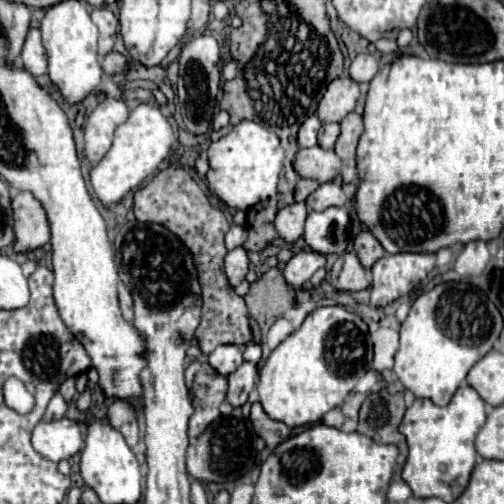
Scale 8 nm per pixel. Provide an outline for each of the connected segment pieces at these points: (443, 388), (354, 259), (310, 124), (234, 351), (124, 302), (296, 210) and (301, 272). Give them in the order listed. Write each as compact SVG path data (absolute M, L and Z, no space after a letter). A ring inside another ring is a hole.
M444 282L416 298L400 328L400 350L394 374L406 390L428 398L436 406L452 400L468 370L492 350L502 332L502 316L488 296L466 282Z
M344 252L344 254L338 256L338 260L332 266L330 284L336 290L352 292L352 290L368 288L370 278L368 278L368 272L362 268L358 256L354 252Z
M310 116L308 120L304 120L304 124L298 130L298 146L300 148L316 146L316 134L318 134L320 126L322 126L322 122L318 120L318 116Z
M222 344L218 346L210 356L208 356L208 362L212 364L212 368L222 374L222 376L228 376L232 374L242 362L242 350L240 346L234 346L234 344Z
M118 282L118 296L120 296L120 310L122 310L122 316L132 322L134 318L134 308L132 308L132 296L130 296L130 290L126 288L124 282Z
M296 202L296 204L290 204L286 208L282 208L278 214L276 214L276 230L278 234L288 242L296 242L302 232L304 232L304 222L306 222L306 216L308 216L308 208L304 202Z
M298 252L288 260L284 268L284 278L292 288L302 290L304 284L312 278L312 274L324 264L326 264L326 258L318 252Z

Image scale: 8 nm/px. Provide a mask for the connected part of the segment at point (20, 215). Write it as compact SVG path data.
M18 192L12 200L12 208L16 252L26 252L44 246L50 240L50 228L44 206L30 192Z

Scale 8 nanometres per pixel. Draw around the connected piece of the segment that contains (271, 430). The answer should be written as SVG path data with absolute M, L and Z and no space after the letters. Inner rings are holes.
M260 402L252 404L252 412L250 412L250 420L254 426L254 432L266 442L266 446L270 450L274 450L282 440L286 440L290 436L290 428L284 422L276 422L272 418L266 416L266 412L262 410Z

